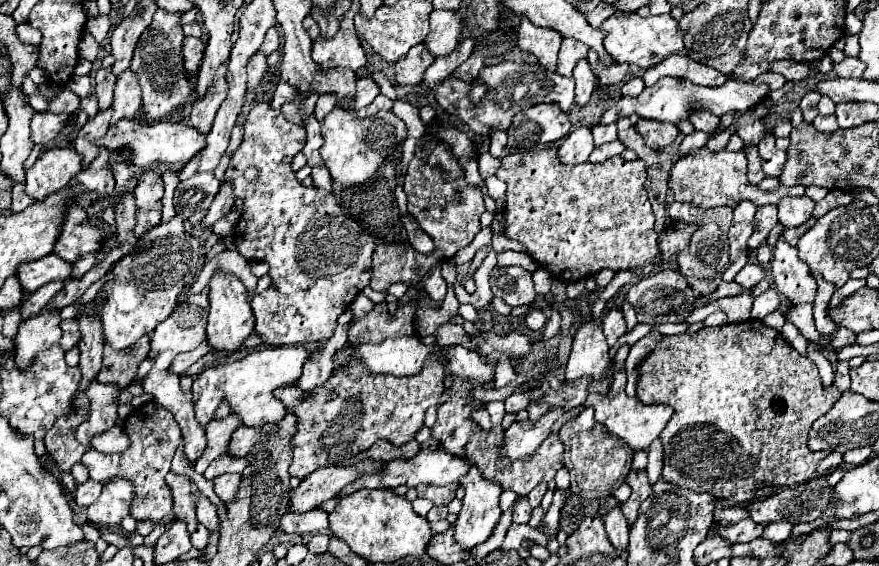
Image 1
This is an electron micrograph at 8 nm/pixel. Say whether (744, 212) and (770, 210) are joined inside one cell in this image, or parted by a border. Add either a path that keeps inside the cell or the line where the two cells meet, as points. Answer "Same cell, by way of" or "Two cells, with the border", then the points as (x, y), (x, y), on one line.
Two cells, with the border (751, 257), (747, 255), (747, 247), (750, 236), (752, 236), (752, 234), (754, 233), (754, 218), (757, 207)

